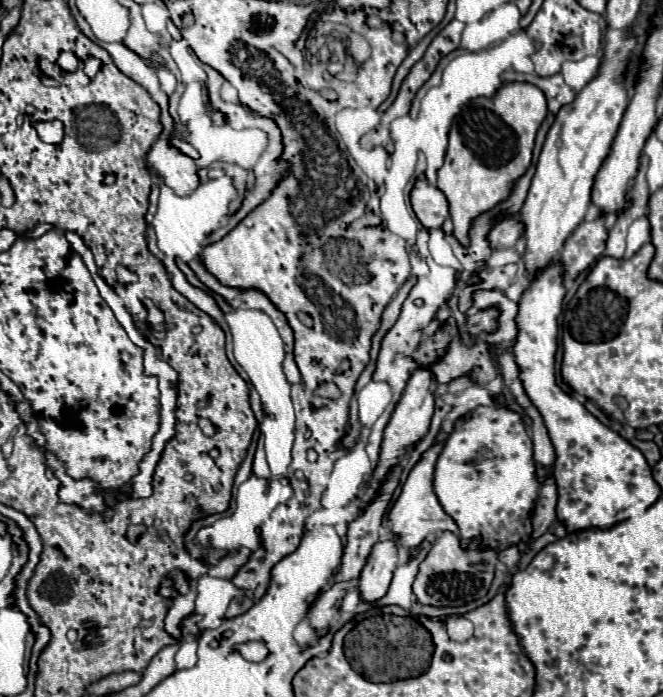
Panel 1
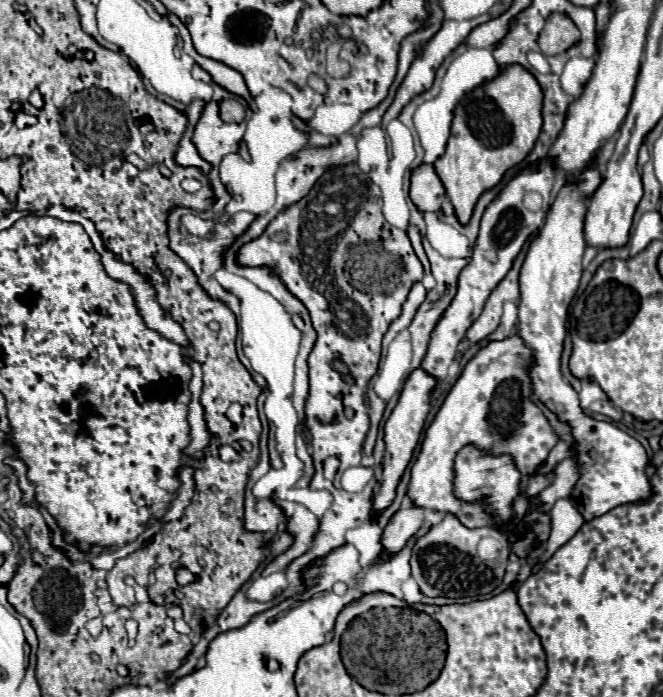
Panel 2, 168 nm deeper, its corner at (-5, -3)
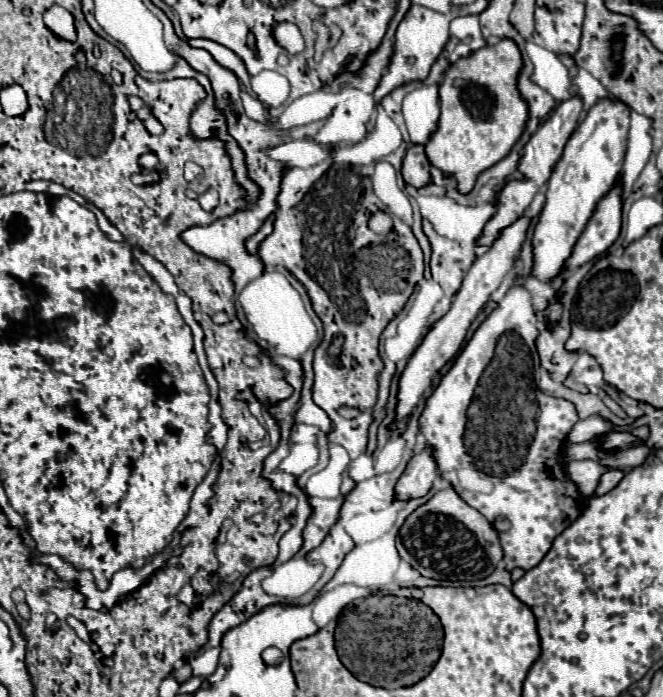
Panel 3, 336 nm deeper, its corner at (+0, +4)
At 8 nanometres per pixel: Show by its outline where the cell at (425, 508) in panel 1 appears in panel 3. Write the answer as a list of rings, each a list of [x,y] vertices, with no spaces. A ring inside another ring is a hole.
[[[521,286],[511,288],[511,290],[507,292],[507,296],[499,302],[499,306],[497,306],[497,308],[487,316],[487,320],[475,330],[473,338],[467,342],[467,346],[461,350],[461,354],[455,358],[451,370],[441,378],[439,386],[435,388],[435,392],[431,394],[431,398],[427,400],[425,410],[423,410],[421,418],[419,418],[419,432],[421,432],[423,438],[425,438],[425,446],[431,446],[431,448],[433,448],[433,460],[435,460],[435,464],[437,464],[437,470],[439,470],[441,478],[447,480],[447,482],[453,486],[453,490],[459,494],[459,498],[461,498],[463,502],[467,502],[471,508],[479,510],[491,524],[497,522],[497,532],[499,532],[501,538],[503,538],[501,542],[507,544],[507,550],[503,550],[503,552],[505,552],[505,558],[503,558],[503,560],[505,560],[505,564],[507,564],[507,566],[505,566],[507,570],[513,570],[513,568],[531,570],[531,568],[535,568],[535,566],[543,560],[543,556],[549,552],[549,548],[551,548],[555,536],[561,534],[561,530],[565,530],[565,528],[581,514],[581,510],[583,510],[583,504],[581,504],[581,496],[579,496],[579,492],[577,492],[577,486],[569,480],[569,476],[567,476],[567,472],[565,472],[565,466],[561,464],[561,452],[563,452],[563,446],[565,446],[565,438],[567,438],[571,426],[573,426],[579,418],[577,418],[575,406],[573,406],[571,402],[543,394],[543,392],[537,388],[535,380],[533,380],[533,366],[535,366],[535,362],[537,362],[537,358],[539,358],[539,356],[537,356],[537,348],[535,348],[535,338],[537,338],[537,334],[539,334],[539,330],[537,330],[535,310],[533,310],[533,304],[531,304],[531,294],[529,294],[525,288],[521,288]],[[501,336],[509,336],[509,352],[505,352],[505,354],[499,354],[499,352],[497,352],[497,344],[499,344],[499,338],[501,338]]]

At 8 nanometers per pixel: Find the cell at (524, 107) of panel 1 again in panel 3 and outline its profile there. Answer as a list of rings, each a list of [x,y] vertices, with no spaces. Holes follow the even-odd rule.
[[[501,40],[497,46],[485,46],[467,58],[451,64],[439,86],[441,118],[429,144],[425,146],[429,162],[457,180],[459,194],[469,194],[477,176],[509,154],[525,130],[529,106],[517,90],[517,78],[523,68],[521,52],[513,40]]]

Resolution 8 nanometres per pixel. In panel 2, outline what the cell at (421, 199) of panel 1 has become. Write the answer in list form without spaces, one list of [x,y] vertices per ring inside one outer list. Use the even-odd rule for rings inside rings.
[[[422,163],[412,169],[410,177],[410,199],[420,211],[440,211],[444,201],[444,185],[434,171],[434,165]]]

